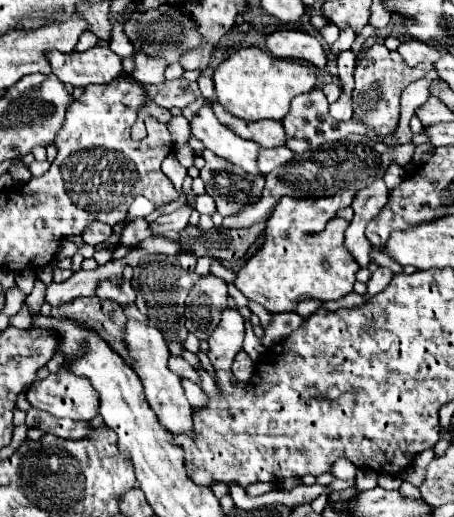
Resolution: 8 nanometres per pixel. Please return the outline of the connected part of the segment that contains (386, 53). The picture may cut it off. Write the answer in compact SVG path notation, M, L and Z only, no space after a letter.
M373 45L369 49L363 49L359 55L359 63L355 67L355 89L353 89L353 119L367 125L371 131L375 131L379 137L393 135L399 123L401 113L401 93L403 89L425 77L433 67L419 63L415 67L409 67L397 51L389 51L385 45Z

